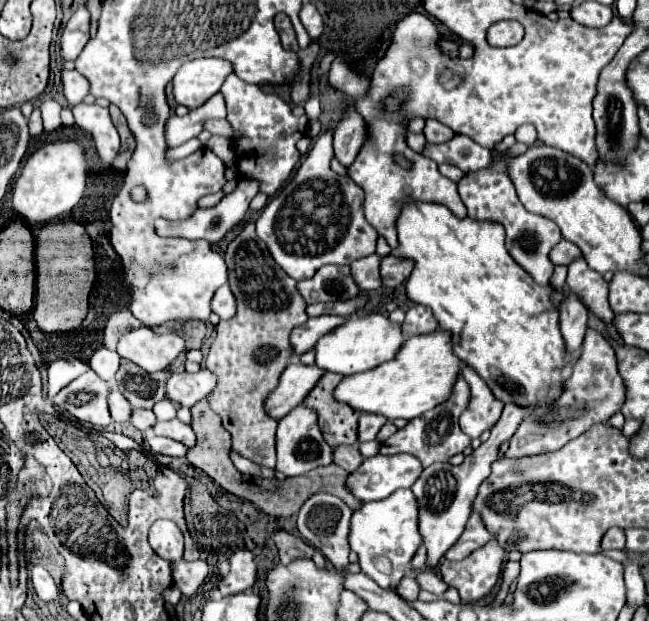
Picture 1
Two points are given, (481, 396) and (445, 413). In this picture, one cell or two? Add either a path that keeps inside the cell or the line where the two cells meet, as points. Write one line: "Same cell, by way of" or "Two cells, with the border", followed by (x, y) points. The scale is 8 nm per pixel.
Two cells, with the border (461, 375), (463, 375), (464, 380), (466, 380), (470, 387), (471, 398), (468, 407), (459, 417), (459, 425), (462, 432), (471, 439)

